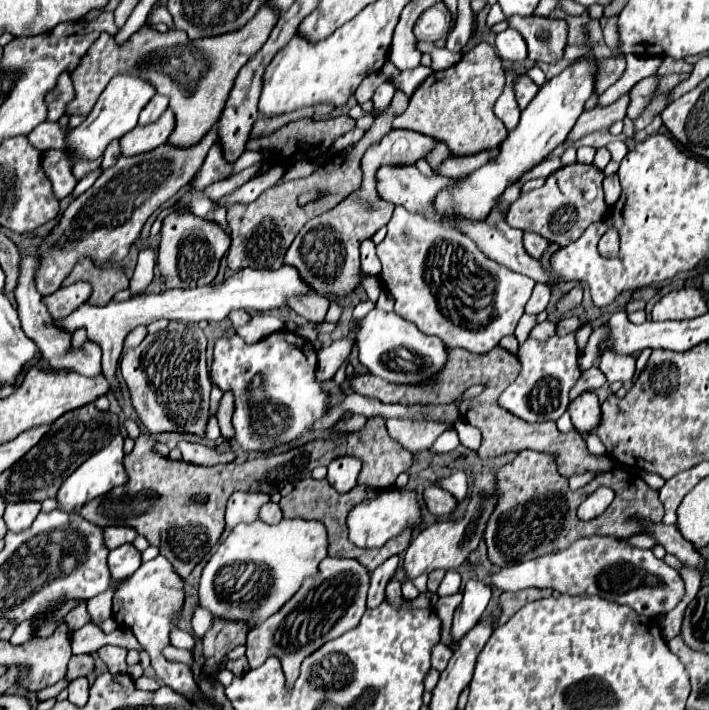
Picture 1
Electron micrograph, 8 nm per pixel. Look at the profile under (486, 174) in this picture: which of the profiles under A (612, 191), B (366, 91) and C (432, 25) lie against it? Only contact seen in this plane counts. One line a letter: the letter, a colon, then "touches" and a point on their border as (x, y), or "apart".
A: apart
B: apart
C: apart

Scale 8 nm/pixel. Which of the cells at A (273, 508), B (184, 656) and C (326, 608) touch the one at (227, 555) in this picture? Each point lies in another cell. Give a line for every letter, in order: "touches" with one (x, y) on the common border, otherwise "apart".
A: touches (270, 523)
B: apart
C: touches (291, 597)

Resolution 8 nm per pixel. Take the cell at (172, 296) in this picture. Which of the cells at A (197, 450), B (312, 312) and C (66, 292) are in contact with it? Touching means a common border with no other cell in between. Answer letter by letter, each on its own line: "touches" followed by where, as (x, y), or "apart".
A: apart
B: touches (300, 296)
C: touches (70, 312)

